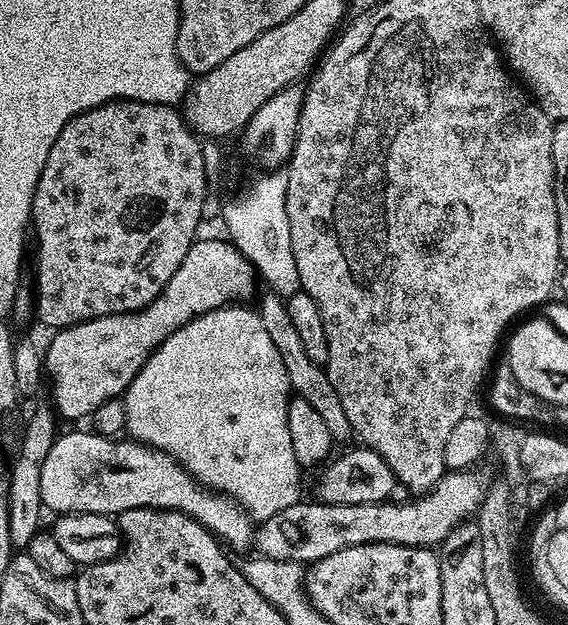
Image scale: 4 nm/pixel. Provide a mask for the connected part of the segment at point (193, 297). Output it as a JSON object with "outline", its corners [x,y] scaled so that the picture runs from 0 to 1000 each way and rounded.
{"outline":[[[347,381],[335,405],[320,411],[320,424],[313,424],[306,443],[292,450],[292,462],[285,462],[285,469],[278,469],[278,475],[246,498],[176,501],[167,507],[150,509],[155,510],[150,517],[134,514],[123,523],[109,523],[100,528],[99,538],[85,546],[83,562],[77,566],[76,598],[81,602],[83,618],[92,618],[90,650],[107,672],[153,672],[162,658],[173,654],[173,648],[217,634],[218,624],[225,621],[229,610],[236,610],[250,584],[257,584],[257,578],[280,558],[285,546],[292,546],[299,533],[320,526],[320,520],[386,491],[437,482],[444,470],[445,474],[452,470],[454,442],[444,419],[417,395],[410,395],[407,387],[389,382]]]}

